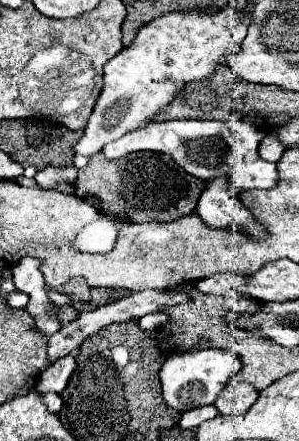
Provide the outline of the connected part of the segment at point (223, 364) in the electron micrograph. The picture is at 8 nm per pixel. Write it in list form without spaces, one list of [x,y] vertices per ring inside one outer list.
[[[204,348],[204,350],[190,350],[190,352],[174,352],[166,358],[166,362],[160,368],[160,384],[164,386],[164,400],[170,408],[184,412],[190,408],[214,404],[224,384],[242,368],[240,354],[234,350],[216,350],[216,348]]]

